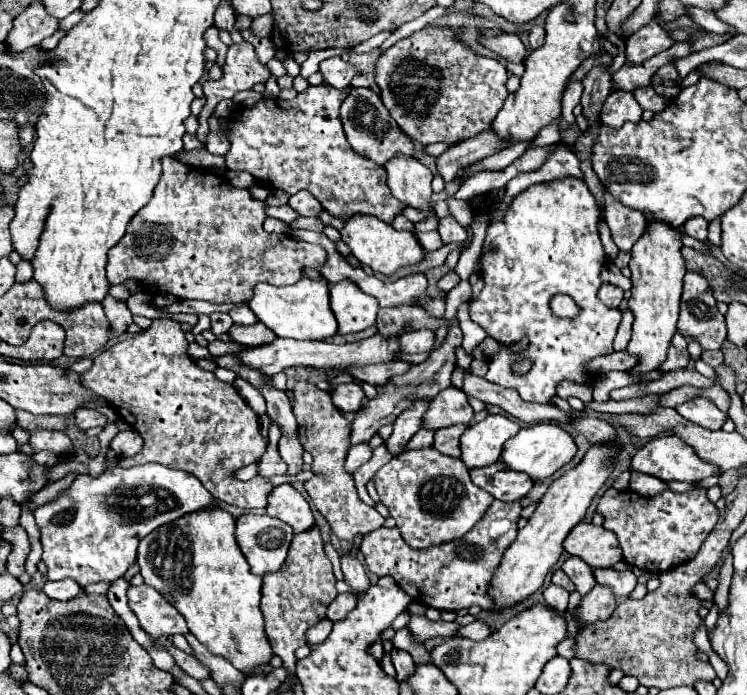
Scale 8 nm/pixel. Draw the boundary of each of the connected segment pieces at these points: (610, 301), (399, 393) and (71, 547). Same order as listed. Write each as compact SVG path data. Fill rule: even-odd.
M603 284L599 290L599 298L609 308L619 308L619 304L623 300L623 290L619 286L613 286L613 284Z
M449 326L449 332L445 336L445 344L439 346L437 350L433 350L429 354L429 358L421 364L411 364L411 368L401 374L401 376L393 376L391 380L387 380L383 386L377 386L377 398L369 400L359 412L357 418L353 420L353 432L351 432L351 444L361 444L361 442L369 442L373 434L377 434L377 430L385 424L393 424L395 418L405 412L407 408L411 408L413 402L429 398L433 400L441 390L451 386L451 372L457 366L457 358L455 358L455 350L461 346L463 334L459 330L459 326Z
M141 464L133 468L115 466L103 472L99 478L91 478L87 474L79 474L69 490L65 490L57 500L37 508L33 512L37 526L41 530L43 544L43 562L47 564L49 580L73 578L83 588L89 582L113 582L125 576L125 570L137 558L137 544L143 536L153 532L155 528L173 522L185 514L215 508L217 500L199 484L195 476L183 470L163 468L161 464Z

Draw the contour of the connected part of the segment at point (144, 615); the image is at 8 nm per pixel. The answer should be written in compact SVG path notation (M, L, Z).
M141 584L141 586L131 586L129 592L129 606L139 618L141 626L145 632L149 632L155 638L161 636L173 636L173 634L185 634L187 624L183 616L167 602L155 588Z

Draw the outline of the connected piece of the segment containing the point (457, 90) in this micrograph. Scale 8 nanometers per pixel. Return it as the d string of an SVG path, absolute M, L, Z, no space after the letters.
M423 28L413 36L397 42L377 58L375 72L377 86L381 88L381 100L389 108L393 120L411 140L425 146L433 142L445 142L455 146L467 138L489 130L505 98L509 96L505 88L505 82L509 78L507 68L493 58L475 56L467 46L457 40L457 32L451 28Z

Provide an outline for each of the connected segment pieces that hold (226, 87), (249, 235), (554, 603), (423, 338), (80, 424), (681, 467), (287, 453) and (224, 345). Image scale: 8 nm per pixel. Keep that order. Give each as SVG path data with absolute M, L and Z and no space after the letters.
M241 42L241 44L229 46L227 60L223 66L223 78L203 82L203 92L207 96L207 102L201 114L197 116L199 124L207 122L207 118L213 114L215 106L221 100L233 98L233 94L241 90L249 90L259 82L265 84L269 78L271 78L271 72L265 64L259 62L253 44Z
M171 156L163 158L163 174L161 174L161 180L159 184L155 186L155 192L153 192L153 198L149 200L149 204L145 208L141 208L137 212L137 216L131 220L131 224L127 226L127 234L123 236L123 240L119 244L115 244L109 252L109 262L107 262L107 280L111 284L121 284L129 278L133 278L145 292L149 294L173 294L177 298L187 298L187 300L205 300L205 302L211 302L211 304L241 304L241 302L247 302L251 298L251 288L259 282L269 282L269 284L275 284L275 286L287 286L287 284L295 284L295 280L303 278L301 274L301 268L305 266L311 266L311 268L319 268L319 264L323 264L323 256L327 256L323 252L323 248L315 246L315 244L307 244L307 242L295 242L291 240L289 236L285 234L267 234L263 230L263 220L265 220L265 202L259 202L255 200L249 190L243 190L243 188L235 188L231 186L225 178L221 176L215 176L213 172L209 170L203 170L203 168L193 168L193 166L187 166Z
M549 584L545 590L543 590L543 598L547 602L549 608L557 608L559 612L565 612L567 610L567 600L569 600L569 592L561 586L555 586L555 584Z
M421 328L415 332L407 332L401 336L403 352L405 354L421 354L421 352L431 352L435 344L435 332Z
M77 408L75 410L75 428L77 430L89 430L89 428L93 428L93 426L105 426L107 424L107 420L105 420L105 416L103 414L99 414L99 412L95 412L95 410L87 410L87 408Z
M663 436L663 438L655 438L651 440L647 446L643 446L641 450L637 450L637 454L631 460L631 470L635 472L643 472L649 476L655 476L663 482L671 482L671 480L685 480L685 482L697 482L703 480L707 476L721 476L723 470L711 462L701 460L695 450L685 444L681 438L677 436Z
M295 434L295 436L281 436L281 440L279 440L279 444L277 444L277 450L279 450L279 456L287 462L287 466L289 466L289 470L287 470L287 474L289 476L295 476L295 474L299 474L301 472L301 466L303 466L303 460L301 460L301 456L303 456L303 446L301 446L301 442L299 442L299 436Z
M215 340L215 342L211 342L207 348L209 348L209 354L211 354L213 358L219 358L219 356L223 356L223 354L237 352L237 350L239 350L239 348L237 348L237 342L233 342L233 340L229 340L229 342Z

